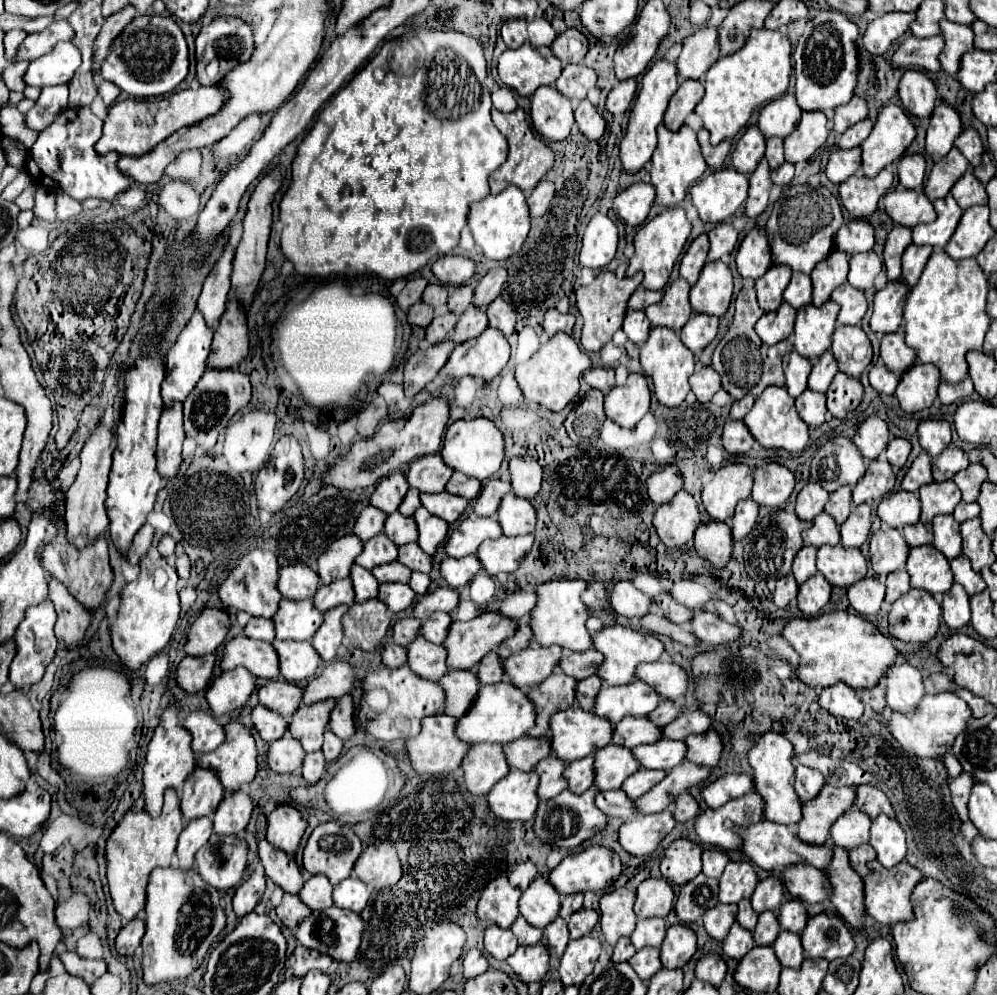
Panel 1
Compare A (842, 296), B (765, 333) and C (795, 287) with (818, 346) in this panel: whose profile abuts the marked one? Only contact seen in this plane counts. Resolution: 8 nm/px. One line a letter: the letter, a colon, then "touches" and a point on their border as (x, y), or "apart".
A: touches (838, 311)
B: touches (794, 321)
C: touches (803, 306)

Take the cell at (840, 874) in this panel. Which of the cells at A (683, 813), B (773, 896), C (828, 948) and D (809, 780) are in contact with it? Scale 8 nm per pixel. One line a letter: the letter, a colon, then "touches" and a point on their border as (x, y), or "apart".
A: apart
B: apart
C: touches (843, 918)
D: apart

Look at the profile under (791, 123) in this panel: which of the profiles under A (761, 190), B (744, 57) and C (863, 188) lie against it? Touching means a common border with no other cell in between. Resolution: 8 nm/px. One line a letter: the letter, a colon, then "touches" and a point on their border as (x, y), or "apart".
A: apart
B: touches (772, 100)
C: apart

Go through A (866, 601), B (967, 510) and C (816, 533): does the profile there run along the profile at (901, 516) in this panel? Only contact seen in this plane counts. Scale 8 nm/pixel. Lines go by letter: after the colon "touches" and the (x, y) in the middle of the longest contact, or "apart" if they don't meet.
A: apart
B: apart
C: apart

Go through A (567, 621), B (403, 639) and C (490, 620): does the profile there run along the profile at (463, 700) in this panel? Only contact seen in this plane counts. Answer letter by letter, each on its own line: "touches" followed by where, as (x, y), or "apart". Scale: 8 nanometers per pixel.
A: apart
B: apart
C: touches (461, 668)

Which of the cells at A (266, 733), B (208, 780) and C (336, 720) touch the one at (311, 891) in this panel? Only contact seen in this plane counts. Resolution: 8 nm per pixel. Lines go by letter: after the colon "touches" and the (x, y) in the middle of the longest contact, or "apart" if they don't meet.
A: apart
B: apart
C: apart

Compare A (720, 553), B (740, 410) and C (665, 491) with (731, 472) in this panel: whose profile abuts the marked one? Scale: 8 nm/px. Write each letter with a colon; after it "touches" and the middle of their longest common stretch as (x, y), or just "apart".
A: touches (718, 520)
B: apart
C: apart

